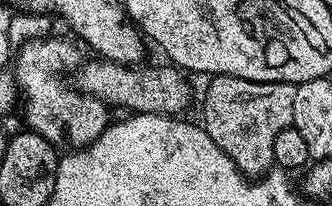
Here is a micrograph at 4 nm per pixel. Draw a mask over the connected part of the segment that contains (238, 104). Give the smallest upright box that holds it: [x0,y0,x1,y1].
[203,75,296,177]

